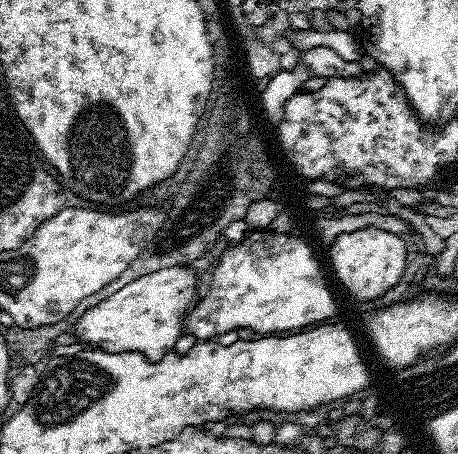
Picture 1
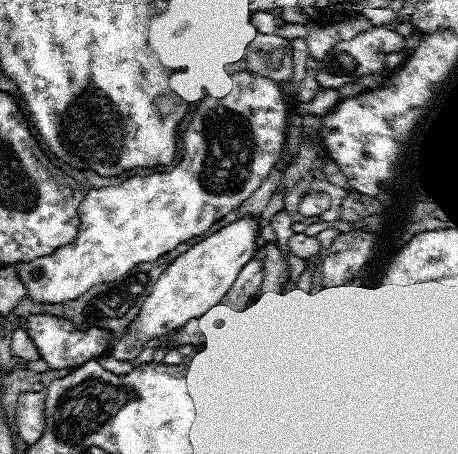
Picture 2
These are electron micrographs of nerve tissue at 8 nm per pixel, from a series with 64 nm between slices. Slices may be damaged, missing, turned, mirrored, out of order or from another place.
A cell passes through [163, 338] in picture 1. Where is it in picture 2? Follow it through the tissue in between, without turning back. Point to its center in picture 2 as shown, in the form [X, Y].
[195, 283]

